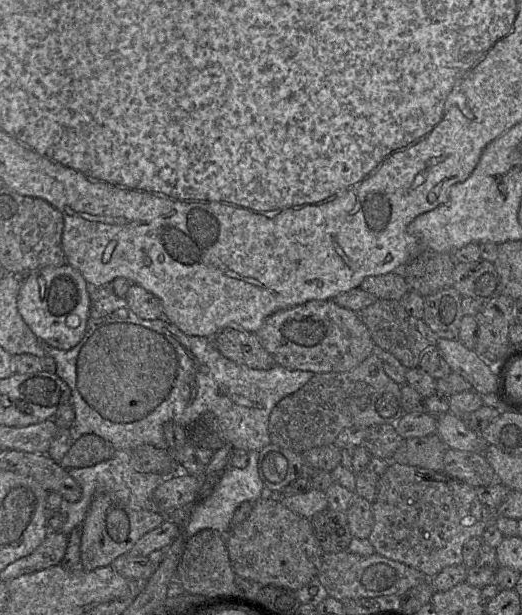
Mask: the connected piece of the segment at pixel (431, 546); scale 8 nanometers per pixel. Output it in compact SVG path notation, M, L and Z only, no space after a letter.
M391 461L379 477L376 498L372 503L374 526L368 537L375 553L404 563L432 579L444 568L463 564L463 546L471 538L481 538L489 524L489 513L480 502L475 488L460 482L444 471Z

